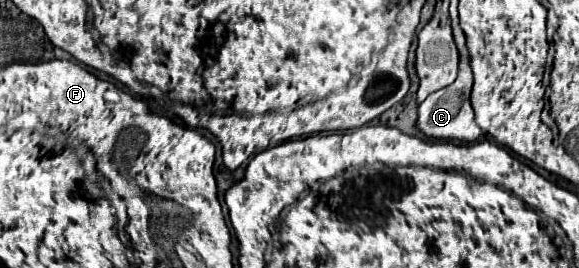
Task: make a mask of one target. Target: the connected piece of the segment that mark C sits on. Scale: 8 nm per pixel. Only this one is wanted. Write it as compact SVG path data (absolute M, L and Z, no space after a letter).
M460 53L458 77L452 85L432 93L418 105L418 121L416 127L430 139L456 139L456 141L476 141L482 135L482 129L474 121L474 109L470 105L472 91L472 69L468 65L468 53Z

